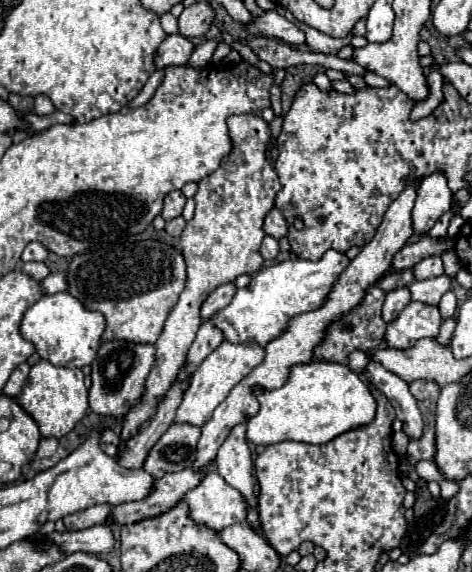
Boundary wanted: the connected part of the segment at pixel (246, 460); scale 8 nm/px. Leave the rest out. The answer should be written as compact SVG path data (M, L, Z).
M236 425L228 439L222 443L216 455L216 471L224 477L226 483L242 491L244 499L248 501L248 517L246 523L250 527L258 525L258 511L256 511L256 497L254 497L254 475L252 475L252 455L246 443L246 425Z

